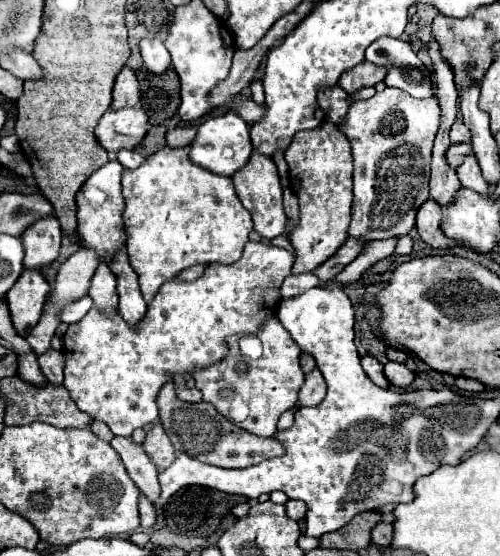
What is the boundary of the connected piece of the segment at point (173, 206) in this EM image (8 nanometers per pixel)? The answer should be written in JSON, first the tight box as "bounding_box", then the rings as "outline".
{"bounding_box":[122,146,252,306],"outline":[[[190,146],[184,148],[162,148],[148,156],[142,166],[122,172],[122,192],[126,200],[124,224],[128,234],[128,258],[136,274],[140,276],[140,288],[146,304],[150,306],[160,286],[172,280],[178,272],[194,264],[232,264],[238,262],[252,232],[252,218],[236,196],[232,178],[218,176],[206,168],[198,168],[188,158]]]}

